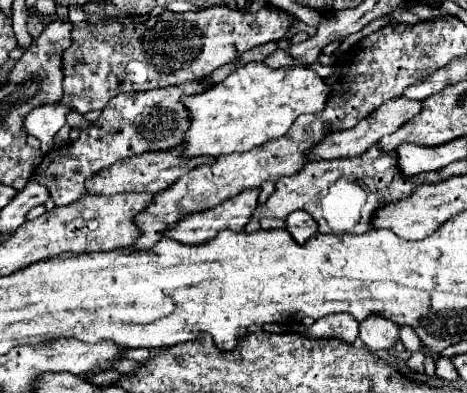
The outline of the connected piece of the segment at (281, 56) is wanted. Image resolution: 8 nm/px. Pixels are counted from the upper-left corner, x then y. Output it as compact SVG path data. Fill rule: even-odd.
M276 49L272 55L268 55L266 59L264 59L264 63L266 65L270 65L270 67L288 67L288 65L296 65L296 61L286 53L286 51L282 51L282 49Z

